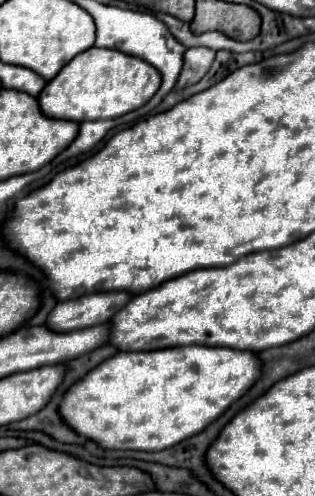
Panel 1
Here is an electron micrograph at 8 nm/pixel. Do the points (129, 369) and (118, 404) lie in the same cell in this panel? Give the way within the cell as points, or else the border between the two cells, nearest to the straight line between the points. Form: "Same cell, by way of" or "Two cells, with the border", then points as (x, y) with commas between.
Same cell, by way of (130, 387)

